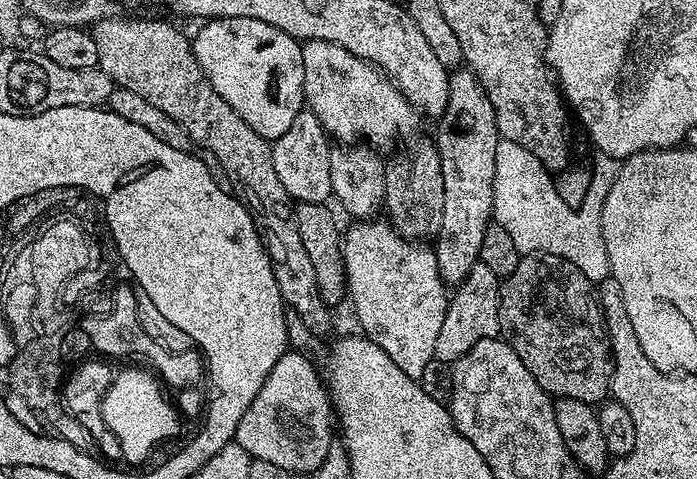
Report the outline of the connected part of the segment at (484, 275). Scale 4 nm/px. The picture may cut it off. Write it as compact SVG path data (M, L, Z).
M477 262L470 270L466 282L455 289L456 297L449 299L445 322L442 330L438 330L438 346L435 357L447 362L455 362L462 358L478 342L491 336L499 337L500 330L500 295L501 277L490 270L490 266Z

